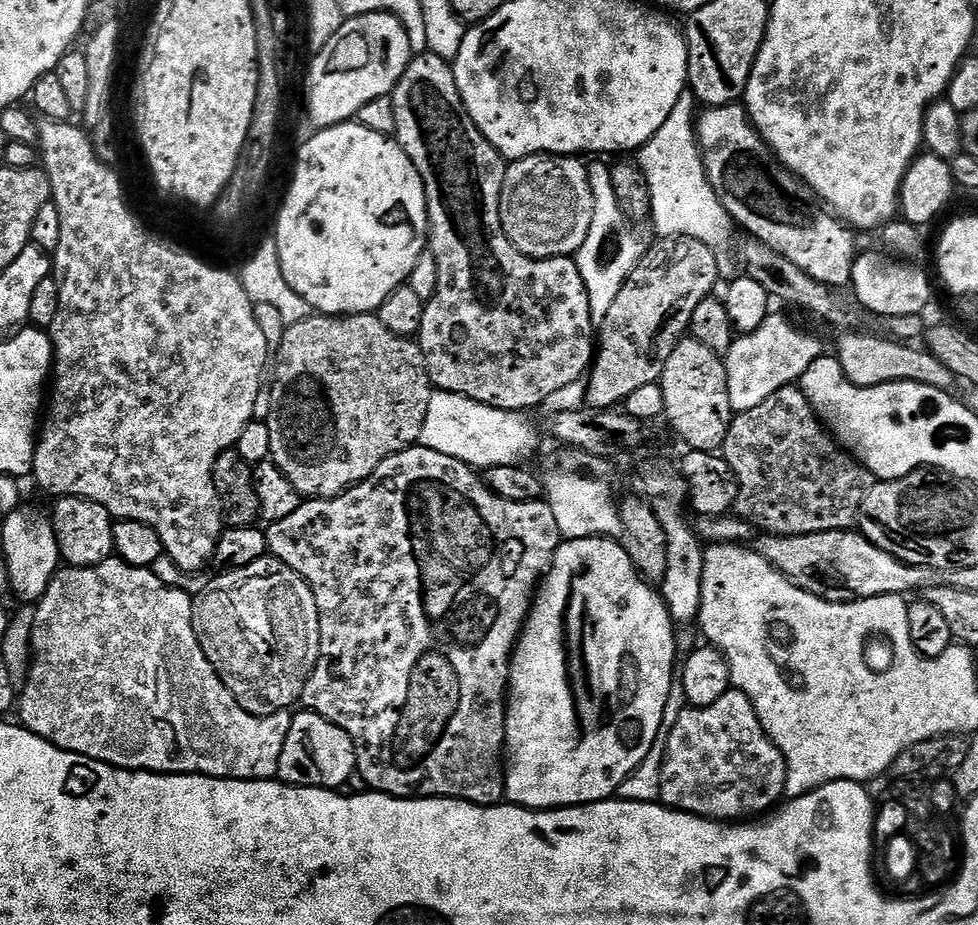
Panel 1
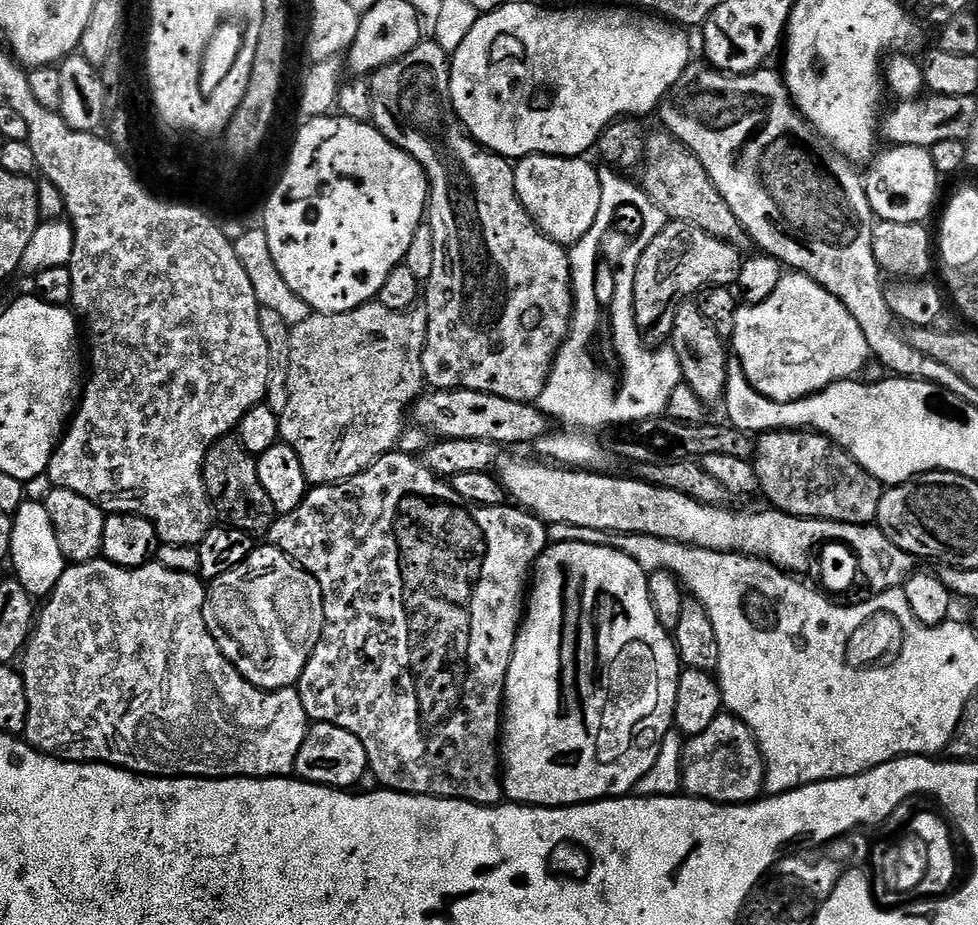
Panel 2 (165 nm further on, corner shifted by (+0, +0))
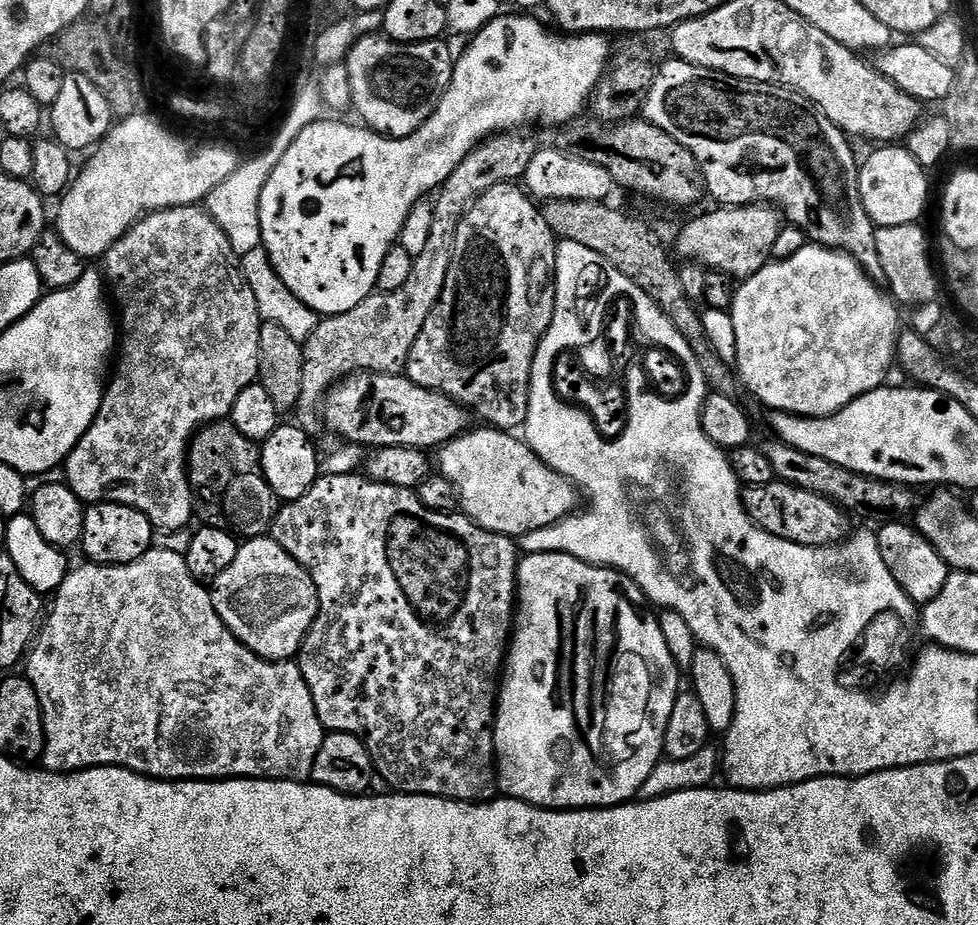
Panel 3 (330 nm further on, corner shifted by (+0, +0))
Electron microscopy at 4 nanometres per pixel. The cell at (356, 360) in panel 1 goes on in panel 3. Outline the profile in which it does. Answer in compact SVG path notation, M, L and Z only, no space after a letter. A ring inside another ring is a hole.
M513 130L481 140L473 152L466 154L458 170L454 170L454 174L450 174L435 193L430 242L426 242L426 250L413 259L406 286L393 292L377 291L358 302L354 310L346 310L346 314L323 317L314 334L303 341L301 409L312 408L315 404L317 407L335 384L355 373L367 370L400 374L407 369L410 350L414 350L414 342L418 334L422 334L422 326L426 326L426 318L430 318L446 286L460 219L486 190L523 178L537 151L534 137L527 136L524 130Z

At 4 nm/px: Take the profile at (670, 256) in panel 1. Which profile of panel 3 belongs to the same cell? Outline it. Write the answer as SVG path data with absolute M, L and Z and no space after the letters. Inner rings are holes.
M766 203L739 206L716 206L713 212L696 216L680 232L675 255L684 262L701 264L705 270L724 272L743 282L758 274L773 259L774 242L782 227L782 216L773 205Z

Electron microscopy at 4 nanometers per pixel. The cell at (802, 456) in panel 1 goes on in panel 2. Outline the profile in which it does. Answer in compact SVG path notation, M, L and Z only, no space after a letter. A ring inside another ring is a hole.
M782 430L763 433L754 444L754 467L759 495L769 500L771 507L788 516L804 516L807 520L829 520L847 524L876 524L876 515L885 489L842 446L820 432Z

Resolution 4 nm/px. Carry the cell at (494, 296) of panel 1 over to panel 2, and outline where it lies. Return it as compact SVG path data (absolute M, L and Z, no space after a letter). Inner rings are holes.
M421 42L414 50L410 50L402 58L395 60L393 64L383 64L376 72L371 73L370 85L372 88L372 97L374 98L374 114L372 115L372 124L382 133L388 141L396 148L401 148L406 154L410 154L422 166L422 170L428 179L428 206L426 209L426 222L430 226L430 230L434 234L434 270L430 270L430 278L422 288L422 304L428 310L428 337L426 338L426 346L424 347L424 378L425 381L433 389L447 390L450 388L465 388L466 390L474 390L475 392L485 392L486 394L494 394L502 398L510 398L514 402L522 402L530 404L536 402L543 392L543 387L547 384L548 375L552 370L552 364L555 362L556 355L563 345L563 342L568 337L569 328L572 324L573 312L573 290L572 290L572 257L569 249L563 244L554 242L544 233L540 227L532 221L530 214L522 206L522 202L516 193L516 170L515 167L505 157L498 155L496 152L489 152L488 149L481 146L479 139L475 135L472 136L464 129L464 124L460 121L460 116L456 113L456 108L452 105L454 101L454 85L452 82L452 69L450 67L449 53L442 50L442 46L438 46L435 42Z

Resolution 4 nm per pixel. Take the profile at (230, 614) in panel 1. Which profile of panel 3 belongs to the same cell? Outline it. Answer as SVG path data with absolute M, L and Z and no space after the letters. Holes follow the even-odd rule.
M248 538L241 543L238 554L226 570L214 581L210 591L214 610L218 610L218 618L243 642L253 654L264 660L292 660L299 653L300 647L311 630L320 612L318 590L310 578L310 574L282 547L277 540L271 538Z

